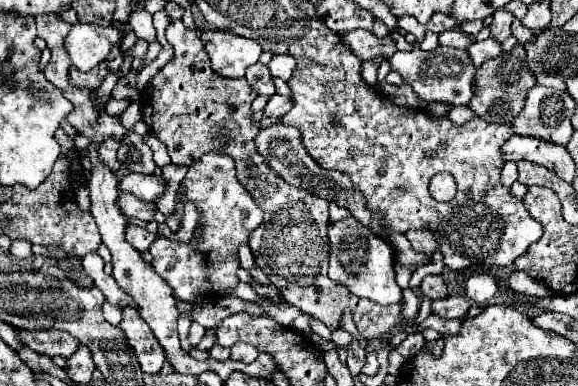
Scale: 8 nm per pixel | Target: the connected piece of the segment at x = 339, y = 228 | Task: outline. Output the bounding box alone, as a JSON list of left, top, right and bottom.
[328,215,402,305]

